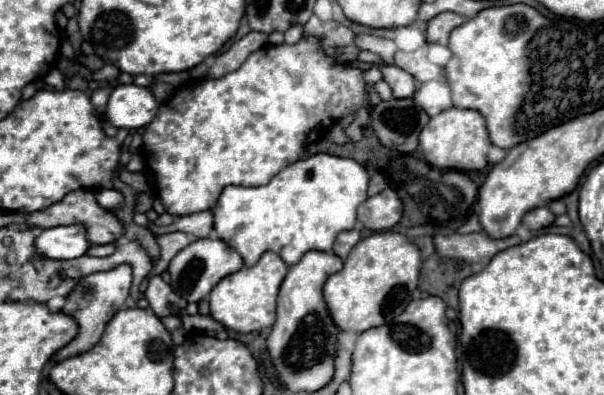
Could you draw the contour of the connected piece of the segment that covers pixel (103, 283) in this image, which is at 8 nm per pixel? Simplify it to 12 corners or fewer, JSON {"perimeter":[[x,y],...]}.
{"perimeter":[[131,265],[79,279],[63,313],[79,333],[55,361],[89,351],[125,305]]}

